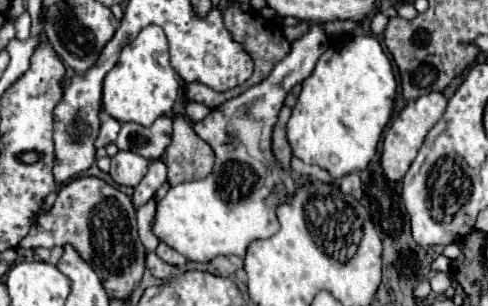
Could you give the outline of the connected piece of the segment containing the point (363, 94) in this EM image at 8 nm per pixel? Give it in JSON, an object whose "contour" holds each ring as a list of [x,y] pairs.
{"contour":[[[374,37],[334,41],[318,59],[314,73],[302,83],[298,103],[288,121],[294,157],[326,169],[336,181],[350,171],[364,171],[376,155],[378,141],[394,109],[396,79],[392,65]]]}

